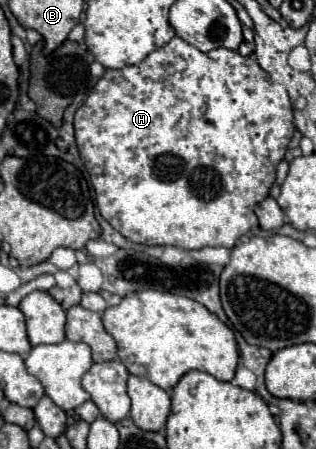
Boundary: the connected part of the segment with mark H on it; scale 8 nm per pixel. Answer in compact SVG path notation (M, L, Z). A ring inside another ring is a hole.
M180 37L170 39L164 47L152 51L140 65L130 65L124 69L106 69L90 91L84 105L74 115L76 143L80 157L90 173L92 187L96 191L96 205L100 215L126 239L142 245L174 245L180 249L202 249L202 247L228 247L232 249L236 241L258 223L254 207L269 196L272 183L276 181L276 165L284 159L288 143L294 135L292 123L292 105L286 89L268 77L268 73L248 57L242 57L238 51L214 49L208 53L198 51L194 45L182 41Z

